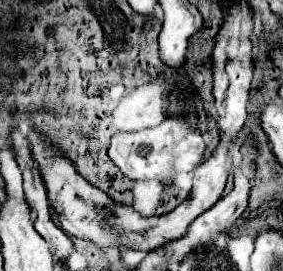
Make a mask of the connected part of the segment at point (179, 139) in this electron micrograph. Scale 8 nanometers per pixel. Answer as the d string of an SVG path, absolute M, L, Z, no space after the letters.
M184 115L166 117L158 127L114 135L108 155L126 177L136 181L158 179L162 185L168 185L174 181L176 173L192 171L202 163L204 139Z

